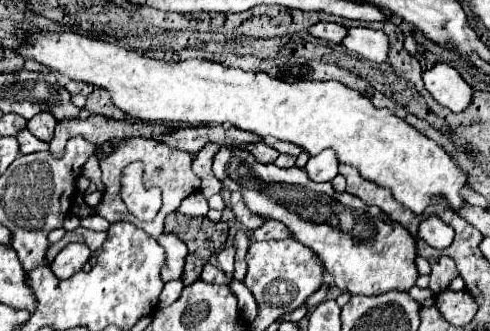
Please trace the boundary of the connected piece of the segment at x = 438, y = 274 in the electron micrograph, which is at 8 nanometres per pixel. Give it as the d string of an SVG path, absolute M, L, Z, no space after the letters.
M432 257L430 267L432 267L432 273L430 273L428 289L432 289L436 295L440 295L442 291L448 289L448 283L458 275L456 265L450 257Z

